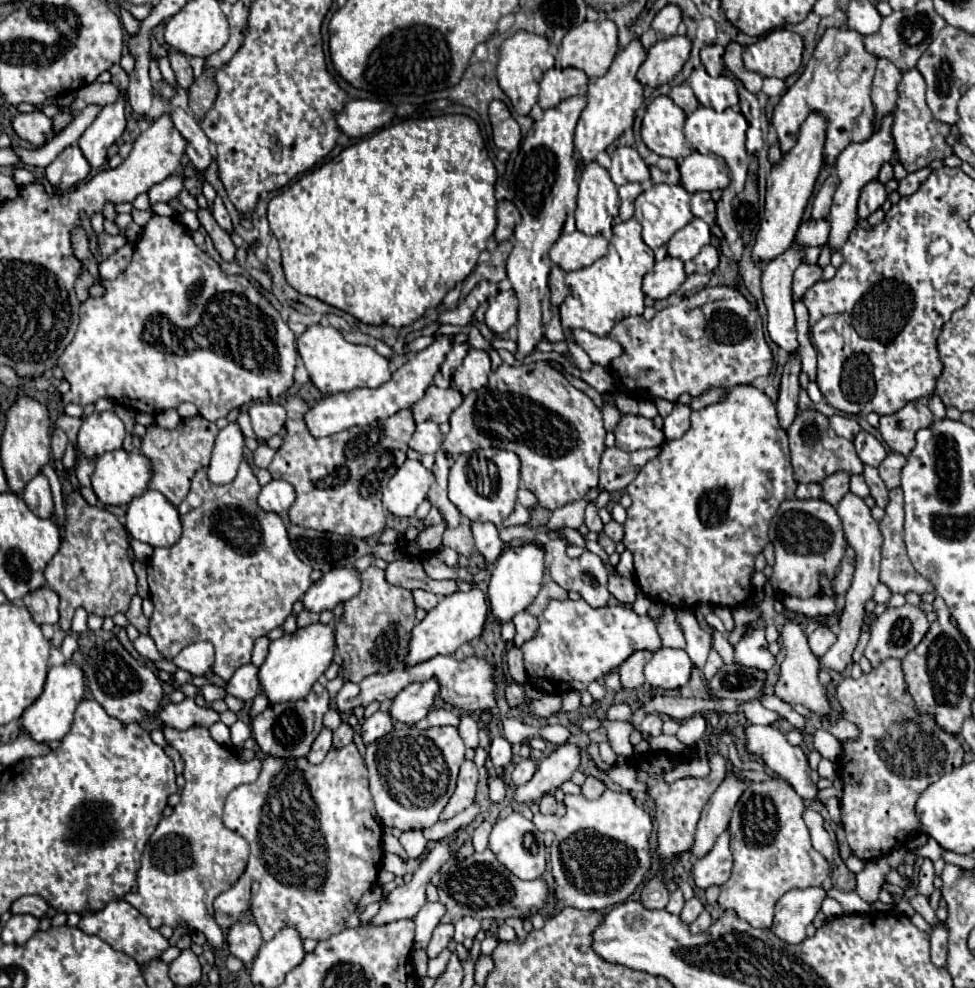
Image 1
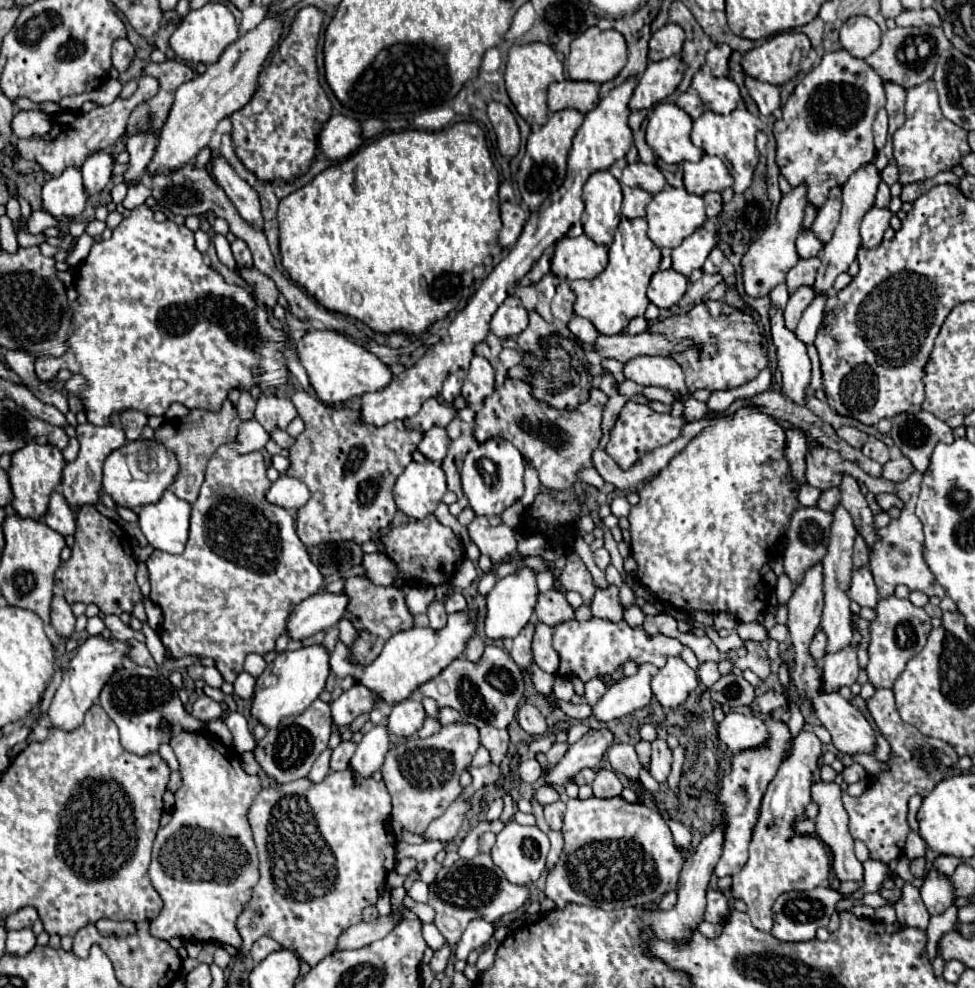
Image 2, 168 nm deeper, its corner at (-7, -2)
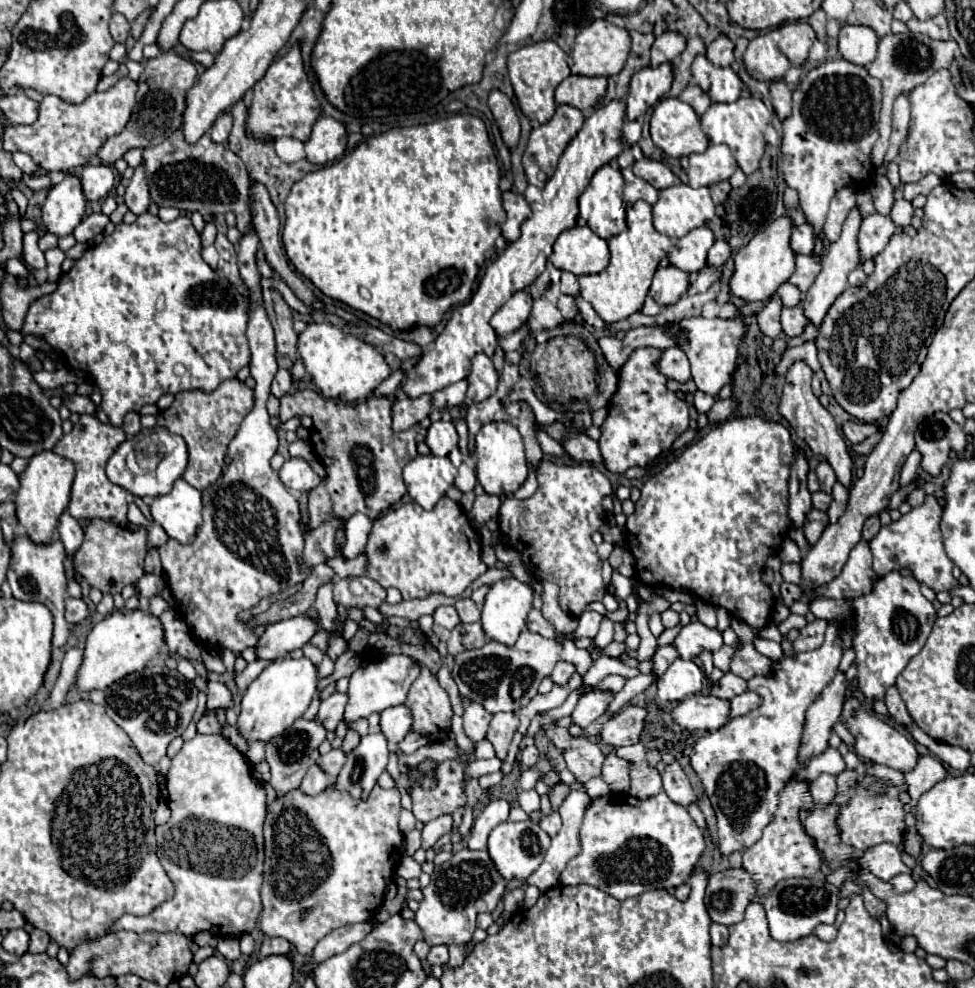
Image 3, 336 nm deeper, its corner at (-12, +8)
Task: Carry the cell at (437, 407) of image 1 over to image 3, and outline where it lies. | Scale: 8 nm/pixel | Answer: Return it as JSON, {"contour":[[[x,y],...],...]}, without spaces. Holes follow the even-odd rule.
{"contour":[[[422,395],[418,399],[408,399],[408,397],[398,397],[394,407],[392,407],[392,429],[394,431],[406,431],[412,425],[420,423],[422,419],[430,417],[434,413],[434,403],[432,395]]]}

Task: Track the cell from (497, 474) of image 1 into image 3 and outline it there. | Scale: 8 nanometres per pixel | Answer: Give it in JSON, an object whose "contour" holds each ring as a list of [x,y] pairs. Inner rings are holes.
{"contour":[[[504,421],[486,423],[476,435],[474,453],[476,453],[476,477],[488,495],[510,497],[528,477],[524,443],[518,429],[512,423],[504,423]]]}

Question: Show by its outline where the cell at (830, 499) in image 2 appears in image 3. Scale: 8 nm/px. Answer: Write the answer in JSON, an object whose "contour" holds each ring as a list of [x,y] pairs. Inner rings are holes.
{"contour":[[[818,491],[818,493],[812,493],[812,505],[820,511],[826,511],[832,503],[832,495],[824,493],[824,491]]]}

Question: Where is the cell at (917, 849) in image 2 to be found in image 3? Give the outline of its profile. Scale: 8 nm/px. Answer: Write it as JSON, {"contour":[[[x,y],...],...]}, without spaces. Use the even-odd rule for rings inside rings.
{"contour":[[[930,755],[920,757],[918,765],[914,769],[902,771],[904,773],[904,781],[908,783],[908,795],[910,795],[910,807],[912,813],[916,815],[916,803],[920,799],[922,793],[926,793],[928,789],[932,789],[936,785],[936,781],[944,779],[948,775],[948,771],[942,767],[940,761],[932,759]]]}

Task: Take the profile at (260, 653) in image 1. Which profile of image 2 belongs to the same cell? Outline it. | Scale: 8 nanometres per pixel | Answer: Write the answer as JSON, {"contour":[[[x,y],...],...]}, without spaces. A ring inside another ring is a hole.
{"contour":[[[249,655],[243,663],[243,671],[247,671],[253,677],[259,677],[263,673],[263,669],[265,669],[265,661],[261,655]]]}

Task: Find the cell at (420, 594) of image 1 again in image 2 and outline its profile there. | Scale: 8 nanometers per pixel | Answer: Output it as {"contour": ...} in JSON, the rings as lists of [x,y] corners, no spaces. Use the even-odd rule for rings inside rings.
{"contour":[[[433,601],[429,605],[427,615],[429,615],[429,627],[435,629],[435,631],[437,629],[443,629],[443,625],[447,623],[447,613],[445,613],[445,607],[443,607],[441,601]]]}

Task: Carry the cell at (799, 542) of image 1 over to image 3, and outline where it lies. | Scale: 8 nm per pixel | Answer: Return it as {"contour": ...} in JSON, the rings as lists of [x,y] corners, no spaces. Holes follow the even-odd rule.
{"contour":[[[810,509],[810,513],[806,515],[806,521],[802,525],[802,531],[804,531],[804,537],[806,541],[812,545],[816,543],[816,539],[820,539],[824,527],[828,525],[828,515],[824,511],[818,511],[818,509]]]}

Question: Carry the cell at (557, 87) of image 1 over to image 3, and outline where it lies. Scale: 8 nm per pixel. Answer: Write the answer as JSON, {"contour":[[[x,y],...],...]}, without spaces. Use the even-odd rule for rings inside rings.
{"contour":[[[570,75],[556,87],[556,103],[590,111],[606,93],[606,77]]]}

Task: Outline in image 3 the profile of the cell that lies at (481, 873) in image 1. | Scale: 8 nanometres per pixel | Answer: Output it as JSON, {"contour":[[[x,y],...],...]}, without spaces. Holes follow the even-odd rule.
{"contour":[[[460,849],[450,861],[434,867],[432,881],[424,891],[424,901],[416,911],[416,923],[424,931],[428,945],[466,945],[476,929],[476,915],[482,911],[492,913],[506,893],[506,881],[498,873],[486,849],[472,851]]]}

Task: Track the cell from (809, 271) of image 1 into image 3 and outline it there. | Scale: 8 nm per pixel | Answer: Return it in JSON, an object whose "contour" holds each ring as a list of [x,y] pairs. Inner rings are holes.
{"contour":[[[802,303],[796,305],[796,307],[784,307],[782,309],[782,331],[788,335],[788,337],[794,337],[794,335],[800,335],[804,331],[804,325],[808,323],[806,315],[804,315],[804,309],[802,309]]]}

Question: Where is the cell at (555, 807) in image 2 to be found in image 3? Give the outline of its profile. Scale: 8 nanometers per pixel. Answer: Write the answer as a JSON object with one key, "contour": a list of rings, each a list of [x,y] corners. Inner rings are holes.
{"contour":[[[552,811],[550,815],[544,815],[544,817],[540,819],[540,827],[542,827],[550,837],[554,837],[554,835],[558,833],[560,823],[562,823],[562,819],[560,819],[560,813],[558,813],[558,811]]]}

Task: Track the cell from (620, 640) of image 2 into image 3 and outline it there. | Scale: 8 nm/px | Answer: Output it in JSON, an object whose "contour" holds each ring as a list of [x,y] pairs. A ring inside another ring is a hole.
{"contour":[[[700,621],[690,623],[680,629],[674,639],[674,647],[682,659],[692,659],[700,655],[704,649],[716,651],[722,647],[722,635],[718,629],[708,629]]]}

